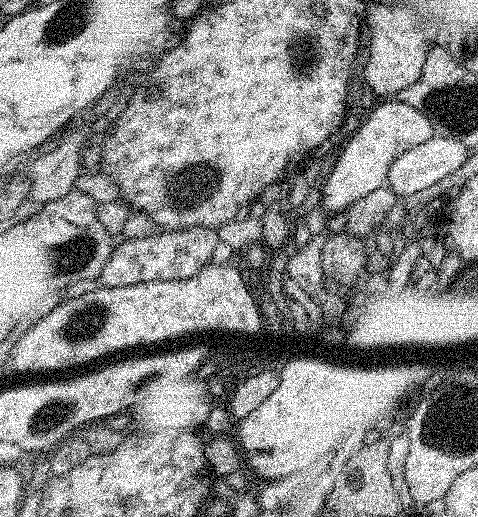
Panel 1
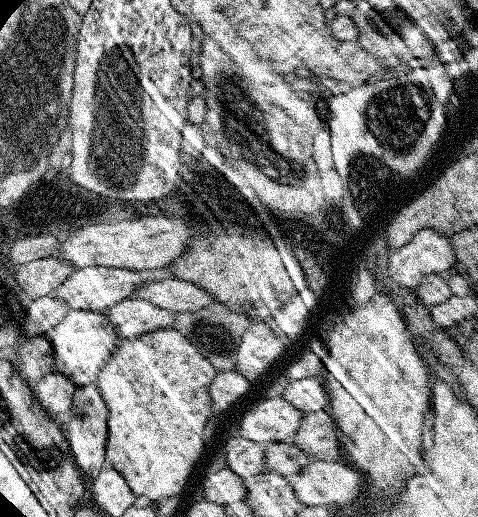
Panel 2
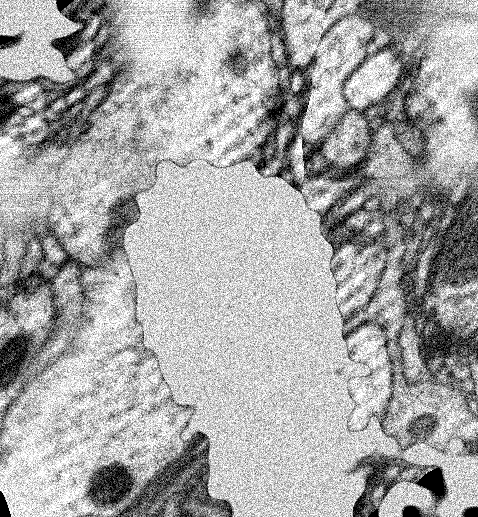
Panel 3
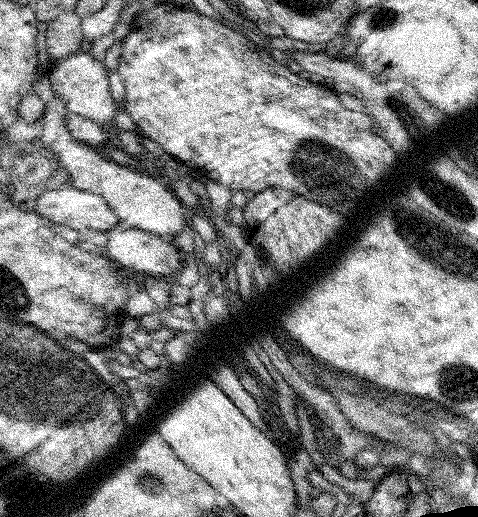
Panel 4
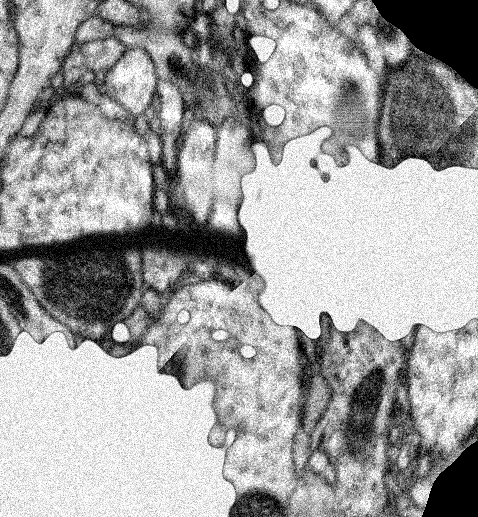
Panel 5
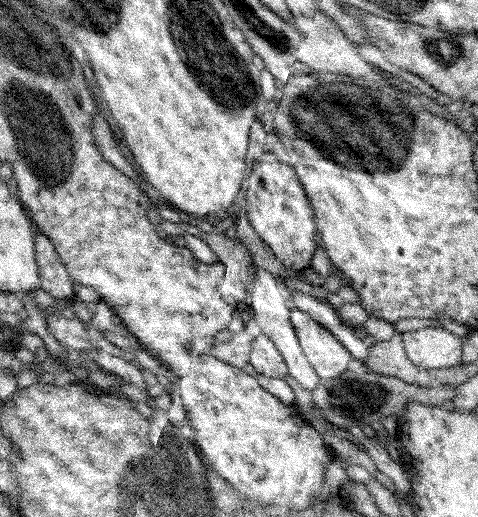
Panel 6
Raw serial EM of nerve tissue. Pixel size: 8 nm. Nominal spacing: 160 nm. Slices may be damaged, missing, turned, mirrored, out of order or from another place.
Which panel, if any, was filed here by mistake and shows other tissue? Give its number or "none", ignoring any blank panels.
2

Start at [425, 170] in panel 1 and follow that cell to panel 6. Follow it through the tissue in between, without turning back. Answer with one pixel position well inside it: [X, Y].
[273, 317]

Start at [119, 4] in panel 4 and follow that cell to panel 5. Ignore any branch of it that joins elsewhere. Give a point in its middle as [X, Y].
[103, 54]

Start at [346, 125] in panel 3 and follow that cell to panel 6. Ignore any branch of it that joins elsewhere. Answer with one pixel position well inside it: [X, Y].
[267, 360]

